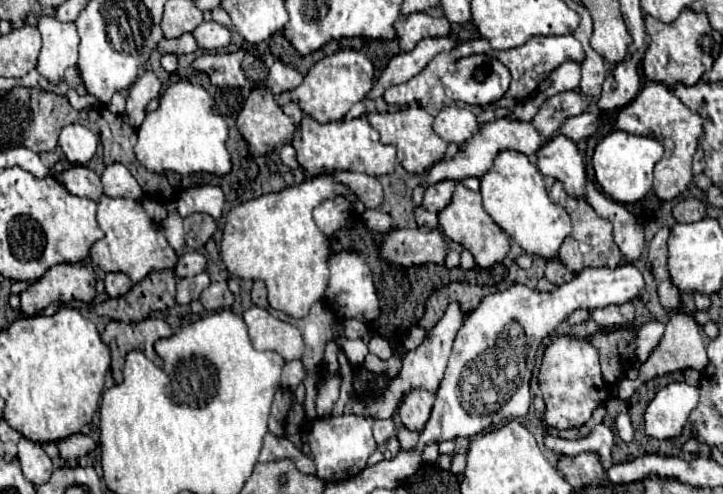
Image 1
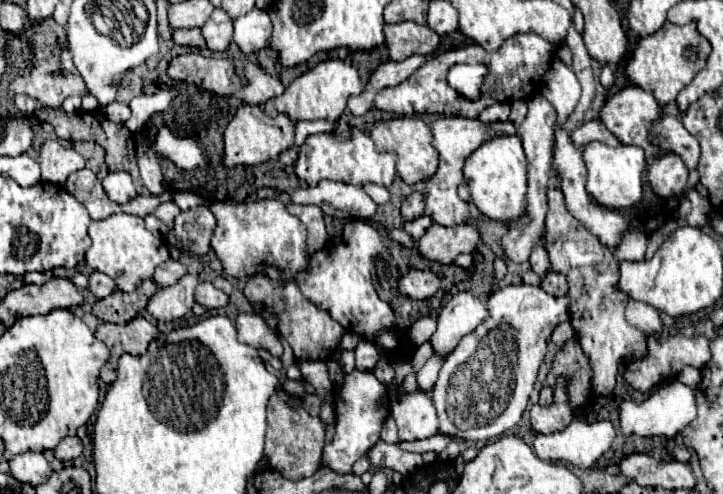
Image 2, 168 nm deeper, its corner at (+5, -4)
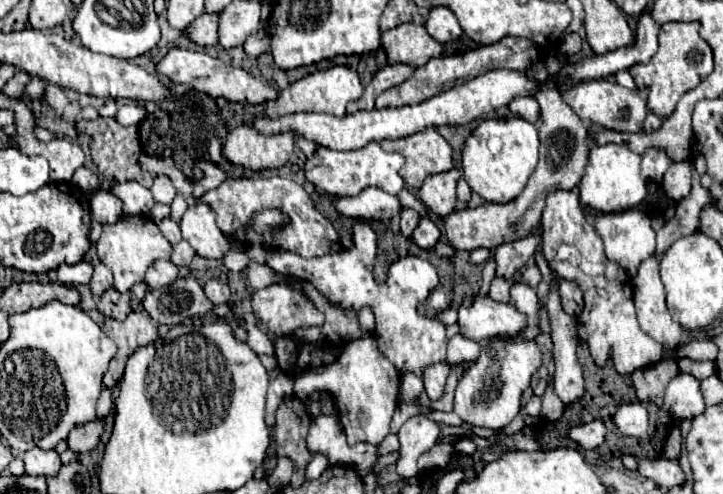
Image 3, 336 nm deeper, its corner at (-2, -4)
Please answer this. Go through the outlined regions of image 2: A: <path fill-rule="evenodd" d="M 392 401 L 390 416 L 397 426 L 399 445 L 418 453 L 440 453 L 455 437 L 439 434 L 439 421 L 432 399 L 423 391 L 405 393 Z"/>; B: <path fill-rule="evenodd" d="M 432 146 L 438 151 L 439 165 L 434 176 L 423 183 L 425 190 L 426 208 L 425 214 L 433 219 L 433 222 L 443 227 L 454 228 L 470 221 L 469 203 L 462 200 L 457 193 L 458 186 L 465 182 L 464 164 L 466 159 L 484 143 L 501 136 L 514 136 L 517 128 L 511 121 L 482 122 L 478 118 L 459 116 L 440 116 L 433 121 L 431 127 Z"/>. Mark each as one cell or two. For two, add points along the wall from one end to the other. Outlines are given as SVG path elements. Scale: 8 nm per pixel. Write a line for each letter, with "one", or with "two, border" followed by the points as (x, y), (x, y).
A: two, border (438, 434), (436, 433), (426, 438), (399, 442)
B: one

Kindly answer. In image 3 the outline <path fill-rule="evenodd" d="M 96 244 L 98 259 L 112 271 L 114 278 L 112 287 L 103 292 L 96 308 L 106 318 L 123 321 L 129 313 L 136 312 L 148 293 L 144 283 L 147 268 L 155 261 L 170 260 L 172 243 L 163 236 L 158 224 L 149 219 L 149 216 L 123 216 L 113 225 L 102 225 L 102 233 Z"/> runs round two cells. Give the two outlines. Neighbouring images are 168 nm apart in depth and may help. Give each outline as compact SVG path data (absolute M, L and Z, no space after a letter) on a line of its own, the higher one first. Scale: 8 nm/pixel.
M123 216L123 219L119 218L113 225L102 225L102 233L96 244L98 259L112 271L112 286L120 293L144 282L147 268L155 261L170 260L173 253L172 243L163 236L158 224L149 219L149 216Z
M144 282L133 285L124 293L120 293L112 286L100 296L96 308L106 318L123 321L129 313L136 312L143 297L146 297L146 293L148 293L148 288Z

